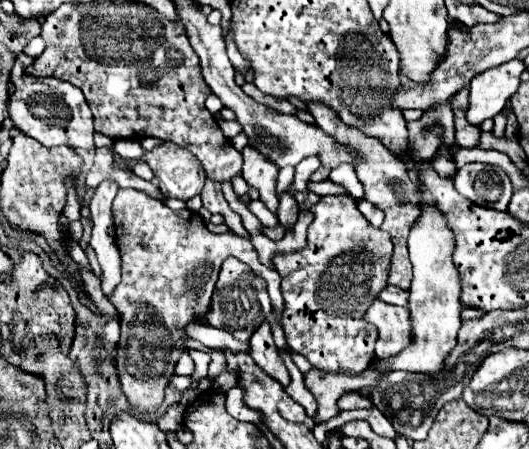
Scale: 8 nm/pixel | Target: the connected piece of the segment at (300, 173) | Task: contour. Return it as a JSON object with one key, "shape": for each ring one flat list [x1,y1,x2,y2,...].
{"shape":[[305,158,297,168,295,168,295,180,293,180,293,188,295,190,305,190,305,184,309,180,309,176,319,168,319,160,317,158]]}

